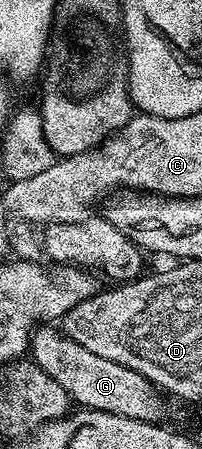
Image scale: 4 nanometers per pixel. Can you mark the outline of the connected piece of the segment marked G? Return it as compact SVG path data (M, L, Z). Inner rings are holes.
M40 325L32 332L30 340L30 358L39 365L66 393L73 404L90 411L118 413L122 417L134 417L138 421L160 423L164 415L165 396L142 373L118 365L118 361L106 361L106 357L97 357L90 349L82 349L78 341L65 335L63 330L52 325Z

